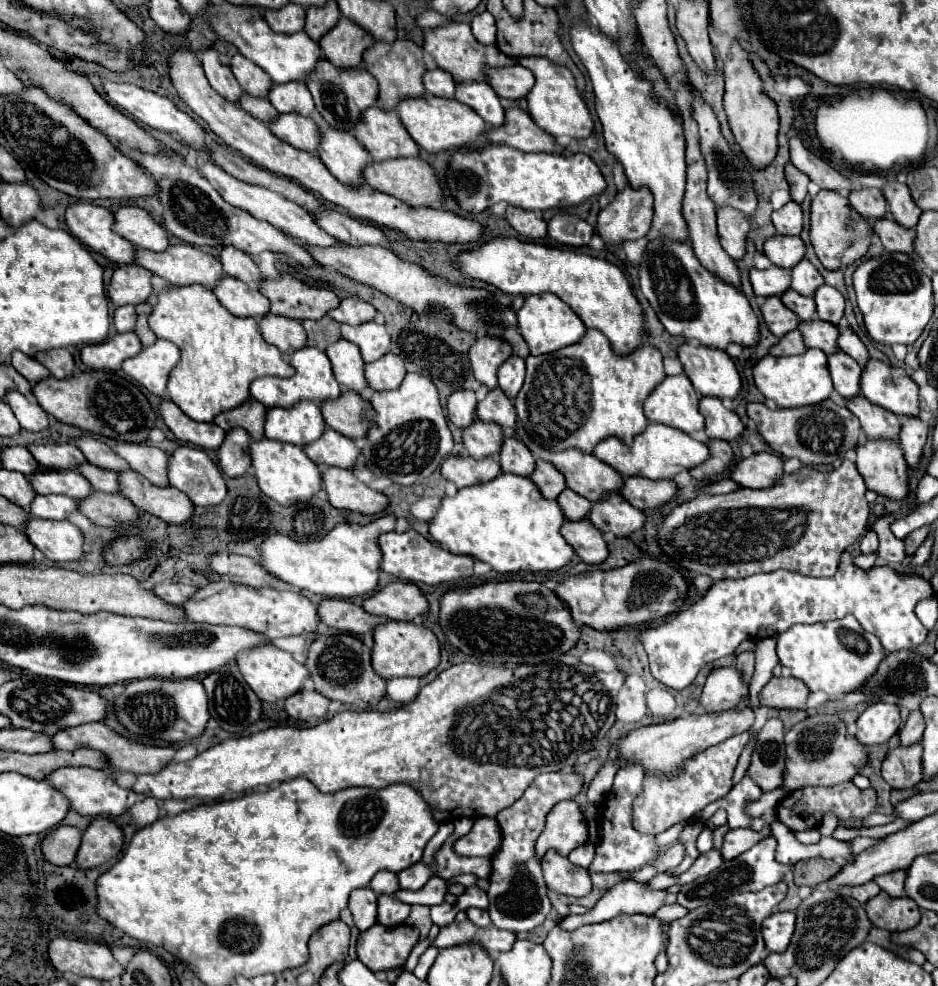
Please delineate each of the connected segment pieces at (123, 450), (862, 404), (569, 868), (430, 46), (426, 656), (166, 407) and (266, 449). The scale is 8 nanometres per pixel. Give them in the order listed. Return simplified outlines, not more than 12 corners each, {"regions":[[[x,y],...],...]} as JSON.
{"regions":[[[115,443],[131,469],[169,487],[169,455],[153,445]],[[863,397],[845,405],[869,439],[899,439],[901,421]],[[557,851],[541,861],[549,889],[567,897],[591,891],[587,869]],[[469,23],[425,31],[423,49],[457,83],[487,81],[487,67],[513,67]],[[391,621],[373,631],[383,679],[423,677],[439,665],[431,629]],[[175,403],[161,417],[179,441],[217,451],[225,431],[189,419]],[[251,443],[261,491],[283,507],[323,487],[297,445]]]}

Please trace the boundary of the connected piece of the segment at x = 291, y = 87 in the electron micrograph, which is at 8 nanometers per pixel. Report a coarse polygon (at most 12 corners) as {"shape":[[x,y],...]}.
{"shape":[[303,83],[273,85],[267,99],[279,113],[309,117],[313,97]]}

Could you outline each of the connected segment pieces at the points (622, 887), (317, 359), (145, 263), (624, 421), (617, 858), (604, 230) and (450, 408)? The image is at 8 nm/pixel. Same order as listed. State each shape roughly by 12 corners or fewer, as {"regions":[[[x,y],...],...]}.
{"regions":[[[621,881],[563,929],[607,921],[619,913],[653,915],[667,891]],[[315,347],[291,355],[295,375],[261,377],[251,397],[271,407],[339,399],[331,361]],[[187,243],[163,253],[137,249],[137,265],[169,283],[213,289],[217,257]],[[595,329],[527,357],[519,425],[547,451],[633,443],[667,375]],[[639,767],[617,771],[593,873],[633,873],[661,853],[631,823]],[[627,185],[599,211],[609,245],[649,233],[651,193]],[[455,391],[447,413],[455,427],[467,429],[475,421],[473,391]]]}

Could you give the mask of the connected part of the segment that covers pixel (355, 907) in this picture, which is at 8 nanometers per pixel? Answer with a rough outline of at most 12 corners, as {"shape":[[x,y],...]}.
{"shape":[[355,889],[349,897],[353,923],[367,931],[377,923],[377,893]]}

